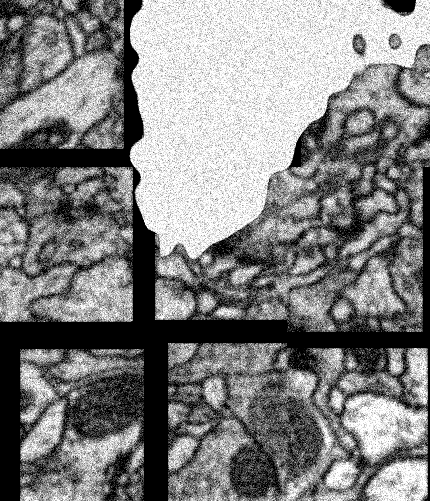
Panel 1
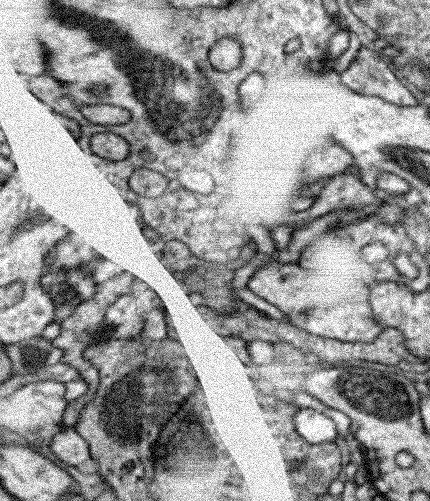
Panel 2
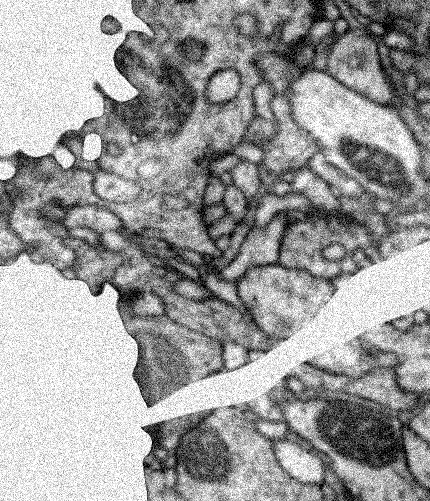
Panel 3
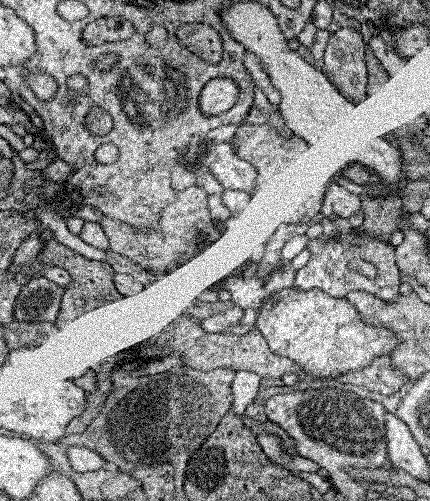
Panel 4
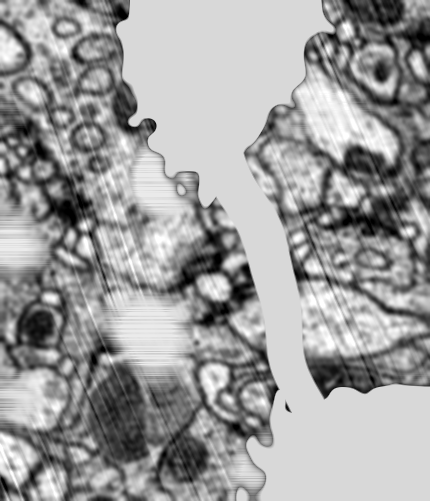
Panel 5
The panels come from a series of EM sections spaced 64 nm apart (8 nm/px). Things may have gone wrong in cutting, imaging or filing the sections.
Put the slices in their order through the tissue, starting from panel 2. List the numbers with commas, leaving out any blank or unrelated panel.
2, 3, 1, 4, 5

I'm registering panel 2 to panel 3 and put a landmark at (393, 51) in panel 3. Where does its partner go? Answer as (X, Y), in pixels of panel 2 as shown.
(404, 66)

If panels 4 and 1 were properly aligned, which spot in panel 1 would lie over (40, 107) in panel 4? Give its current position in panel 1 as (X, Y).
(398, 142)

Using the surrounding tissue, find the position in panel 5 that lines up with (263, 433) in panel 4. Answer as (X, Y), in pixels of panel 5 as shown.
(244, 419)

